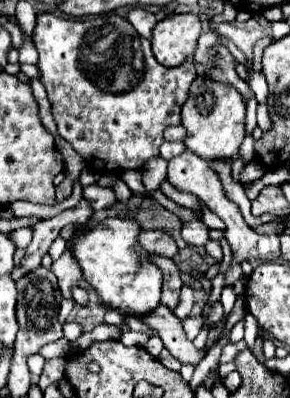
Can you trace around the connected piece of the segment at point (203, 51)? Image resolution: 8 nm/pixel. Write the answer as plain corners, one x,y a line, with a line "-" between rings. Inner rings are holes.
204,31
200,35
194,59
196,59
196,69
202,71
202,75
208,75
210,79
220,81
220,83
234,85
244,95
244,101
254,97
248,83
238,77
234,69
236,65
234,57
230,55
230,51
224,45
220,45
218,37
212,31

